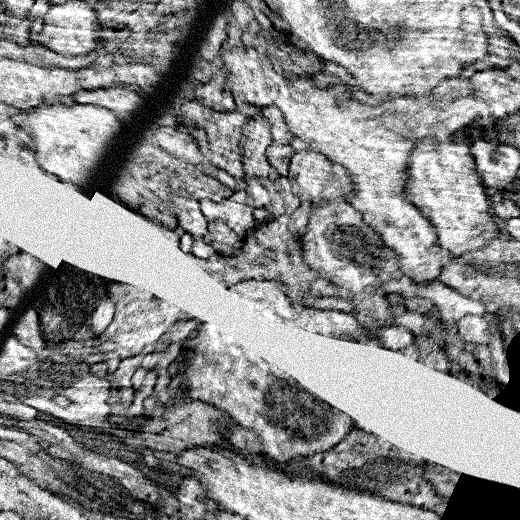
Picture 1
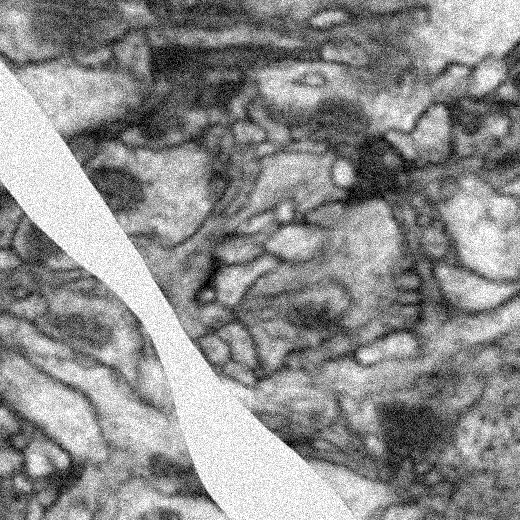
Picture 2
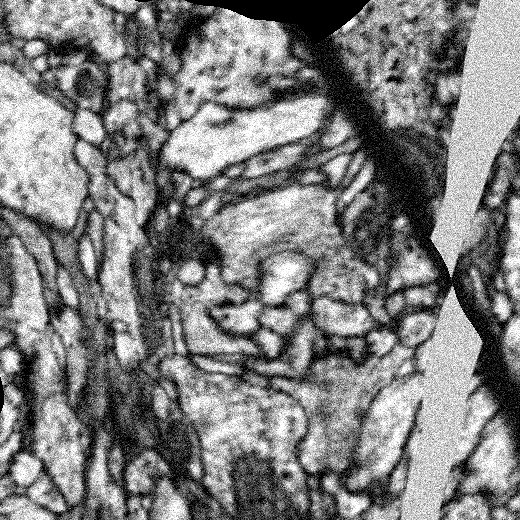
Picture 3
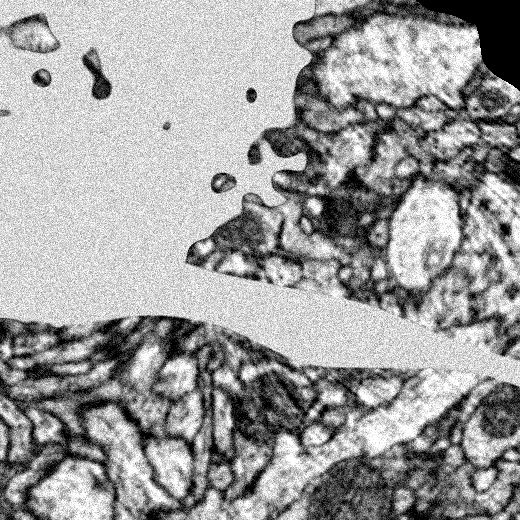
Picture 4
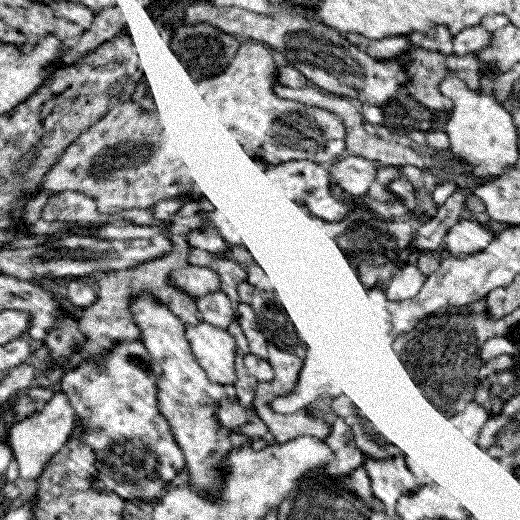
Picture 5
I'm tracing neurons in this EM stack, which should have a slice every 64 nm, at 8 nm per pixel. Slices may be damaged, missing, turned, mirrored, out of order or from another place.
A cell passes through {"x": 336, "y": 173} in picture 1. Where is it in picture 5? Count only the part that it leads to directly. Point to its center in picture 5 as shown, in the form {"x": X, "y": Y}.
{"x": 213, "y": 349}

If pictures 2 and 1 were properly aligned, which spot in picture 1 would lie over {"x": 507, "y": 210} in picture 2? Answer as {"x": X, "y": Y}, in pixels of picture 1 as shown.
{"x": 58, "y": 161}

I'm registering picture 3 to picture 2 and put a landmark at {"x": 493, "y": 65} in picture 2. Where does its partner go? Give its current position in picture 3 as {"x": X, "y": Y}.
{"x": 72, "y": 116}

